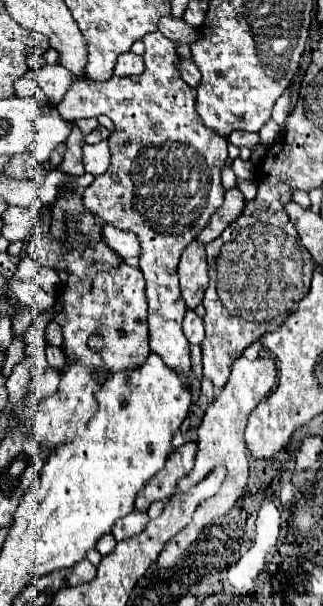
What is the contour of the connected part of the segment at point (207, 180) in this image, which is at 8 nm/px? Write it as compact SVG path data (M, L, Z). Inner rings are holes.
M160 31L148 33L142 39L146 51L144 51L144 73L138 77L112 77L102 83L94 81L74 81L68 93L64 95L58 113L66 121L75 122L78 119L108 115L114 123L114 131L110 135L110 153L112 153L112 165L110 169L96 177L90 187L82 193L82 205L86 211L96 215L104 223L112 223L114 227L122 231L132 231L140 239L140 269L146 279L146 295L148 295L148 329L149 346L152 353L160 355L164 363L172 369L182 371L186 377L190 373L190 343L184 339L182 333L182 317L186 311L186 303L180 295L180 283L178 283L178 259L182 251L192 243L200 231L208 225L208 219L212 213L218 211L218 207L224 201L224 187L220 183L220 173L224 169L226 157L228 157L228 141L214 131L208 131L204 127L200 115L194 109L196 101L196 89L190 87L180 79L180 73L176 71L174 63L178 59L174 43L166 39ZM176 147L188 147L188 151L196 151L200 159L204 159L204 167L196 167L196 171L188 171L188 183L180 183L180 187L172 187L168 183L168 175L160 175L160 167L164 167L164 155L172 155Z

